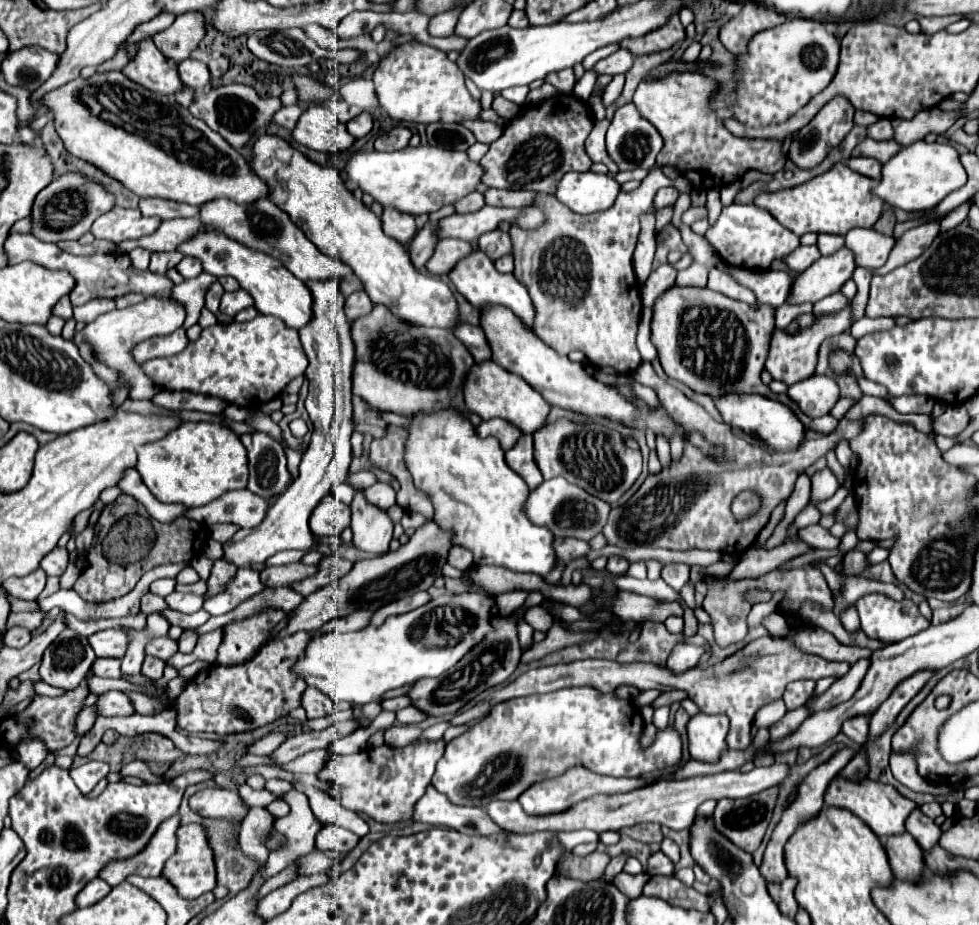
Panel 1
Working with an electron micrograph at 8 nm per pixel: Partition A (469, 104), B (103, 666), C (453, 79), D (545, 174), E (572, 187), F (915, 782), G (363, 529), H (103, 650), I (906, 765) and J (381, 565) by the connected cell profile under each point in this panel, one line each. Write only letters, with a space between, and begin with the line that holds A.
A C
B
D
E
F I
G
H
J

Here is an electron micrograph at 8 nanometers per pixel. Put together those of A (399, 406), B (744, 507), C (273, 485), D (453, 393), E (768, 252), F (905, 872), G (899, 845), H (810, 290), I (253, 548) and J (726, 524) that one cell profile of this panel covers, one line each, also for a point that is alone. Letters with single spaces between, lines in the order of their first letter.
A D
B
C
E
F G
H
I
J

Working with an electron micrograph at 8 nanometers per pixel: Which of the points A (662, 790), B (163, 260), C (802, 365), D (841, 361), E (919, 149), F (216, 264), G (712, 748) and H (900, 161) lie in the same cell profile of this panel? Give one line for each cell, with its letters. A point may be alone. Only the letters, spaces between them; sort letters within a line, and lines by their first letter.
A
B
C
D
E H
F
G

